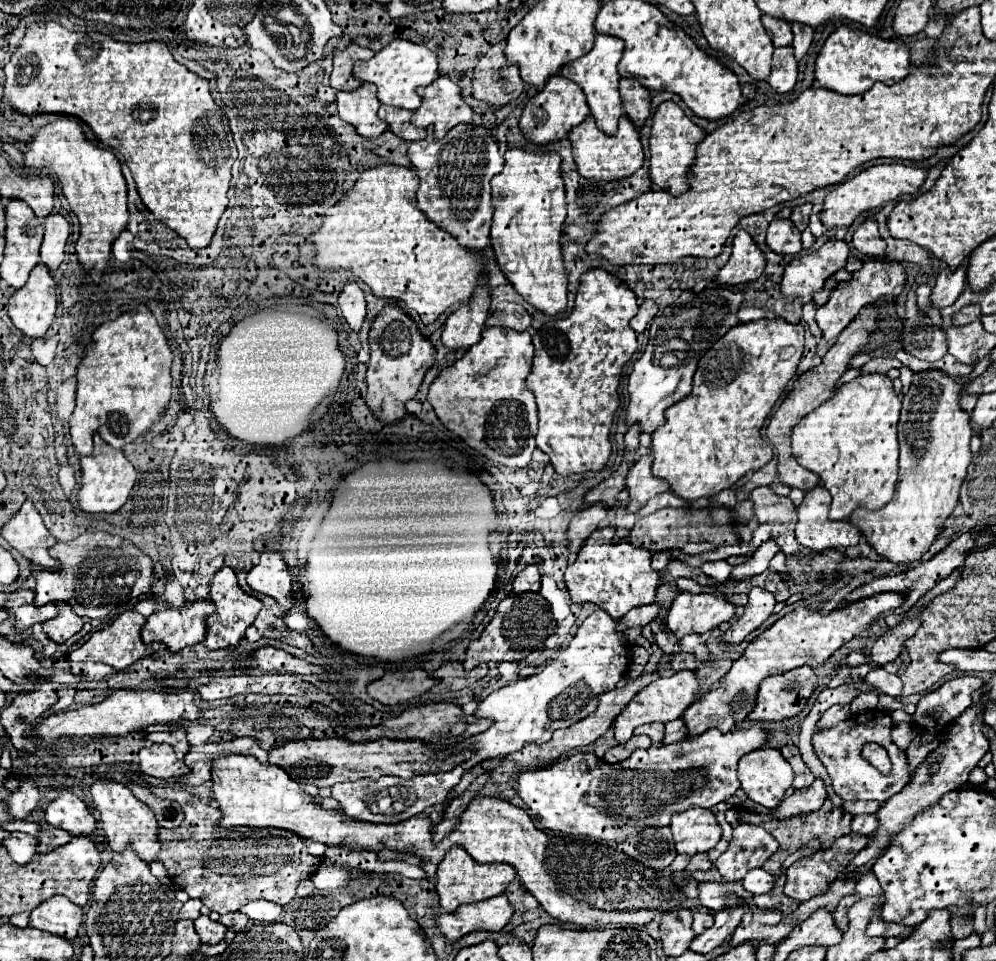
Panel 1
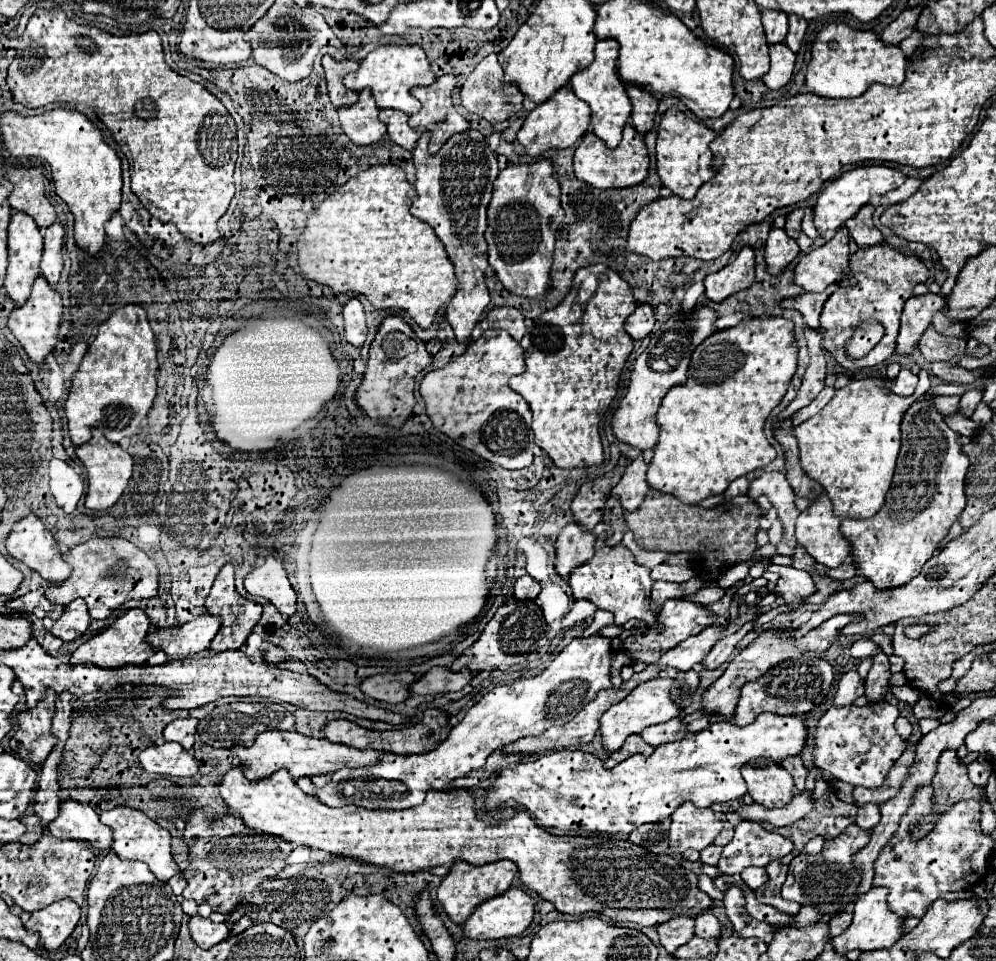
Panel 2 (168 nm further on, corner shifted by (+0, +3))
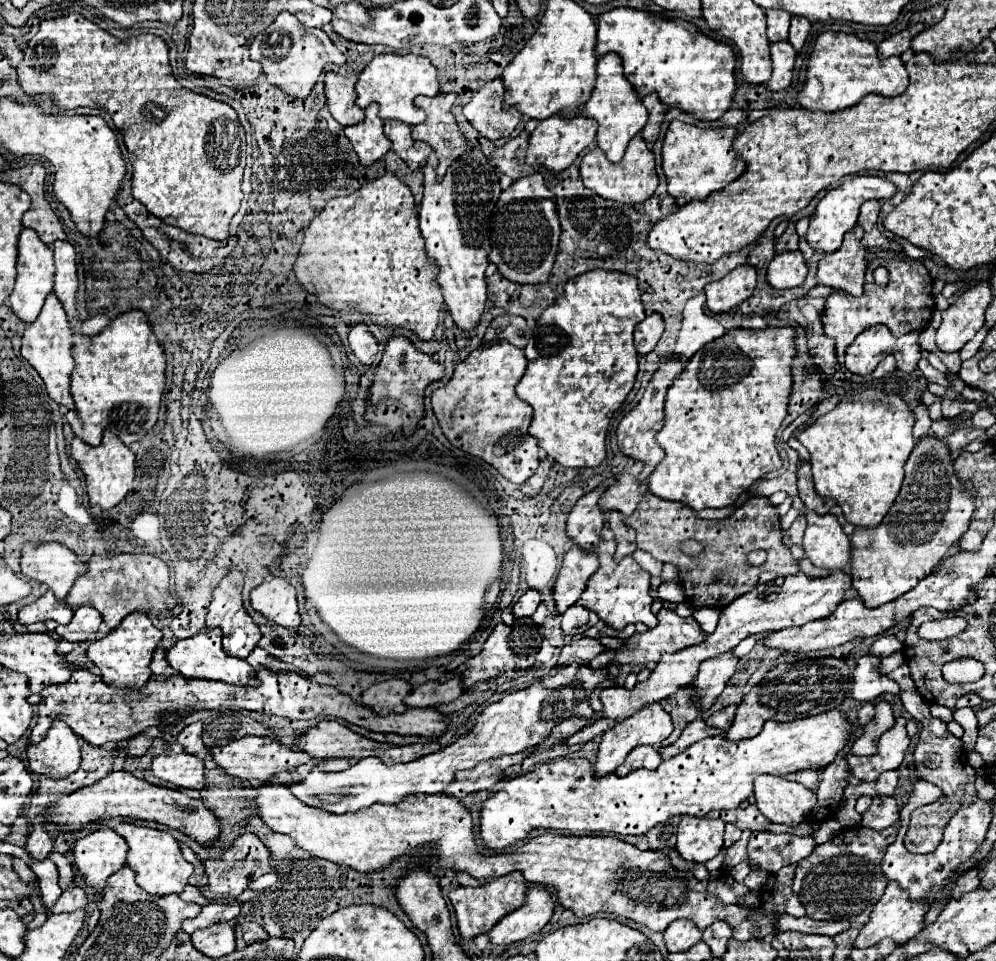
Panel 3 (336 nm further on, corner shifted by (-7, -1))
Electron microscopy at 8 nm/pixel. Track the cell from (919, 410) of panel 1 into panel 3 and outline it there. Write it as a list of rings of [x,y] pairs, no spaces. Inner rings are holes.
[[[933,433],[921,437],[905,463],[901,491],[883,523],[873,529],[857,527],[853,531],[851,577],[853,587],[867,607],[879,607],[911,591],[969,529],[975,509],[975,487],[971,481],[961,481],[957,477],[953,461],[945,439]]]

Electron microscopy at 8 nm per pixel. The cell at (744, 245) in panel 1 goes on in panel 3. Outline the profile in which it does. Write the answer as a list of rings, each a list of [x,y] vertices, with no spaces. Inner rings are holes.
[[[751,265],[737,267],[723,279],[709,283],[705,287],[707,307],[713,313],[729,311],[753,295],[755,283],[757,283],[757,273]]]

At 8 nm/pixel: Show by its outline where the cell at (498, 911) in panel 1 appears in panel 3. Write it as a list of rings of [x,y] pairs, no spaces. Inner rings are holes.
[[[531,887],[527,889],[525,905],[521,905],[521,909],[515,909],[513,913],[505,915],[497,925],[493,925],[493,931],[489,931],[487,937],[495,945],[523,941],[545,927],[545,923],[553,915],[553,907],[555,903],[551,899],[551,893],[541,887]]]

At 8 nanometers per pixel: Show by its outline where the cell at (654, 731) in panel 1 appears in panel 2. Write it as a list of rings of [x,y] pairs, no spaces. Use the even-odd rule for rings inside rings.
[[[674,717],[662,725],[654,725],[646,731],[642,731],[642,739],[652,745],[652,747],[660,747],[664,743],[672,743],[678,739],[684,739],[686,735],[690,735],[688,727],[682,723],[682,717]]]

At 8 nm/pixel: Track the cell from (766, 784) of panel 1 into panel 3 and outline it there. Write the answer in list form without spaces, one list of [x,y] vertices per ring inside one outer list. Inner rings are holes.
[[[759,775],[755,779],[755,799],[769,821],[789,827],[797,827],[817,803],[813,791],[775,775]]]

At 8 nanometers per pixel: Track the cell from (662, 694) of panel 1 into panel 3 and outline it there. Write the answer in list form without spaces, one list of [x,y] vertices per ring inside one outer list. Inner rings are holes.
[[[653,703],[653,705],[643,705],[637,713],[633,713],[633,717],[627,717],[625,721],[617,723],[613,729],[609,729],[603,735],[603,741],[599,745],[599,753],[597,753],[597,763],[595,763],[595,773],[597,777],[613,773],[627,757],[627,753],[637,747],[637,745],[657,745],[663,739],[667,739],[673,731],[673,723],[671,723],[671,715],[661,707],[661,703]]]

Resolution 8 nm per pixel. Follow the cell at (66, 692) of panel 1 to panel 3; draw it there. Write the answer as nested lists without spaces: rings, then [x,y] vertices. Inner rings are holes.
[[[33,829],[33,831],[29,833],[25,851],[27,851],[31,857],[43,861],[51,849],[53,849],[53,837],[51,837],[45,829]]]

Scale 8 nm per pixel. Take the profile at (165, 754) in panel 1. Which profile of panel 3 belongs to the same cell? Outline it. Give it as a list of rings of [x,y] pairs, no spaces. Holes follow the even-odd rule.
[[[165,751],[157,757],[153,757],[151,771],[155,777],[169,781],[175,787],[187,787],[187,789],[203,789],[205,787],[203,759],[199,755]]]

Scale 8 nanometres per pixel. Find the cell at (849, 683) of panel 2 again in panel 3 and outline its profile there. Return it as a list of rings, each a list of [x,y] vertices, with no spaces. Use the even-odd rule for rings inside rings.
[[[865,655],[859,659],[853,675],[853,689],[851,689],[851,697],[855,701],[867,703],[879,699],[883,693],[898,694],[899,692],[899,685],[879,671],[879,657]]]

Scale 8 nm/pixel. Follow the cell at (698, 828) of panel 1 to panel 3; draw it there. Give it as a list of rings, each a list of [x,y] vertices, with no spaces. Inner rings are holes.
[[[683,815],[677,827],[675,849],[687,861],[705,863],[723,849],[723,829],[725,823],[721,819]]]

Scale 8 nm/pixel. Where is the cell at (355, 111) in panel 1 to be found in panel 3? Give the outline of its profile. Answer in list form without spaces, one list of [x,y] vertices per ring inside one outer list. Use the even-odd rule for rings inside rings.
[[[373,103],[365,109],[365,119],[357,125],[349,125],[345,127],[345,135],[351,141],[353,149],[359,155],[359,161],[363,165],[373,165],[377,159],[381,159],[389,149],[389,139],[385,137],[383,131],[383,121],[377,115],[379,113],[379,105]]]

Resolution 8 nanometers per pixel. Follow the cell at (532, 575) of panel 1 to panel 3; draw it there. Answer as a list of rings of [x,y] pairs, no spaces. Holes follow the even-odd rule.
[[[529,589],[513,605],[513,615],[515,617],[531,617],[535,613],[535,609],[539,607],[539,603],[541,603],[541,593],[535,589]]]

